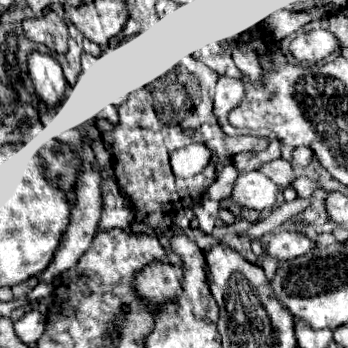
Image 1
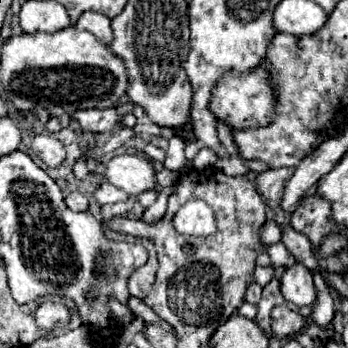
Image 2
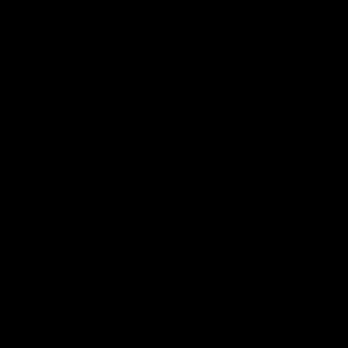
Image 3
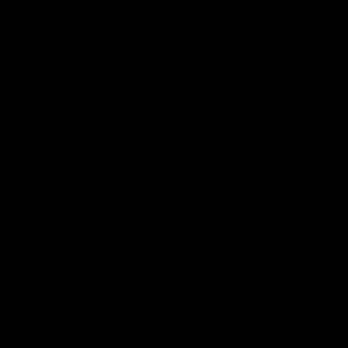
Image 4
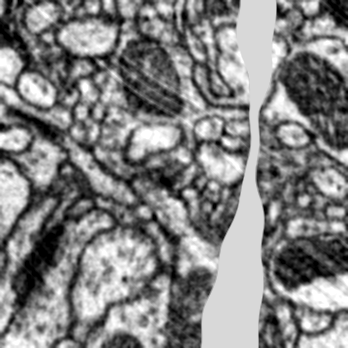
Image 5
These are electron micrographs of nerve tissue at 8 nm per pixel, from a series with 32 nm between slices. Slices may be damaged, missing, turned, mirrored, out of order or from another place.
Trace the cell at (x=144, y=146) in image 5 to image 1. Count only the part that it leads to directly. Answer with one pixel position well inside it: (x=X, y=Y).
(x=190, y=162)

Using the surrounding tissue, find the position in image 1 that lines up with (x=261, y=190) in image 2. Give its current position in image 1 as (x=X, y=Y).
(x=122, y=202)

